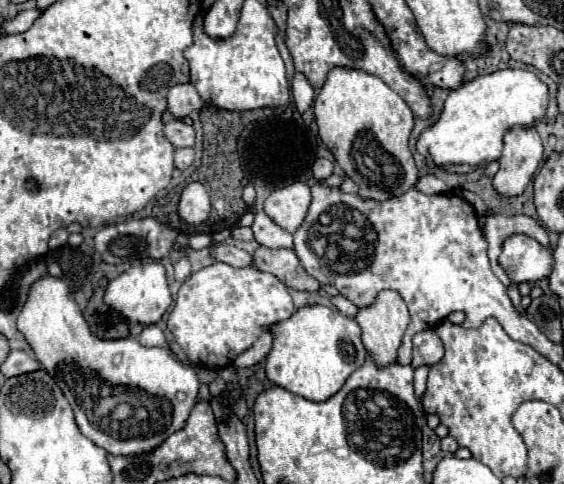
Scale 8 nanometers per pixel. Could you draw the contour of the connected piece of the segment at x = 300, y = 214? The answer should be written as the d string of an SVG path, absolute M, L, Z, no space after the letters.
M291 183L289 187L281 187L273 191L265 199L265 213L275 221L281 223L287 231L293 231L303 223L307 209L311 203L311 189L307 183Z

